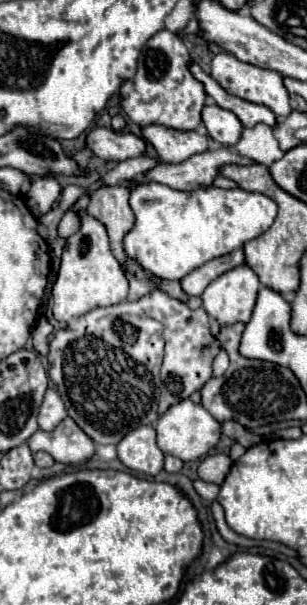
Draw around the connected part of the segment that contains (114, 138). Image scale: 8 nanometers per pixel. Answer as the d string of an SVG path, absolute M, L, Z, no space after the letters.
M93 128L87 136L87 146L95 156L111 162L121 162L137 156L145 156L145 140L129 132L113 132L107 128Z

